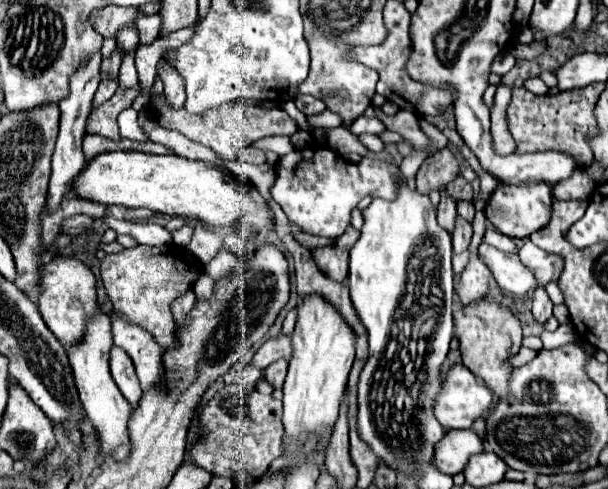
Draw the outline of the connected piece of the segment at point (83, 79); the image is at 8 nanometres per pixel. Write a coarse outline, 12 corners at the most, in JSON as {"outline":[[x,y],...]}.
{"outline":[[100,52],[60,102],[46,208],[56,210],[84,168],[82,138],[100,84]]}

